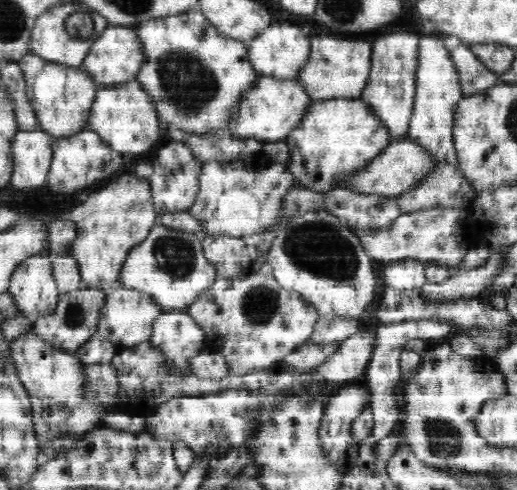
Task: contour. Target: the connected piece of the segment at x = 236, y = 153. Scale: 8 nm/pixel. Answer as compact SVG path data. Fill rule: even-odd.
M222 130L199 135L191 133L191 136L185 138L185 145L191 149L192 155L202 164L247 158L252 153L261 150L265 143L253 138L233 138Z

